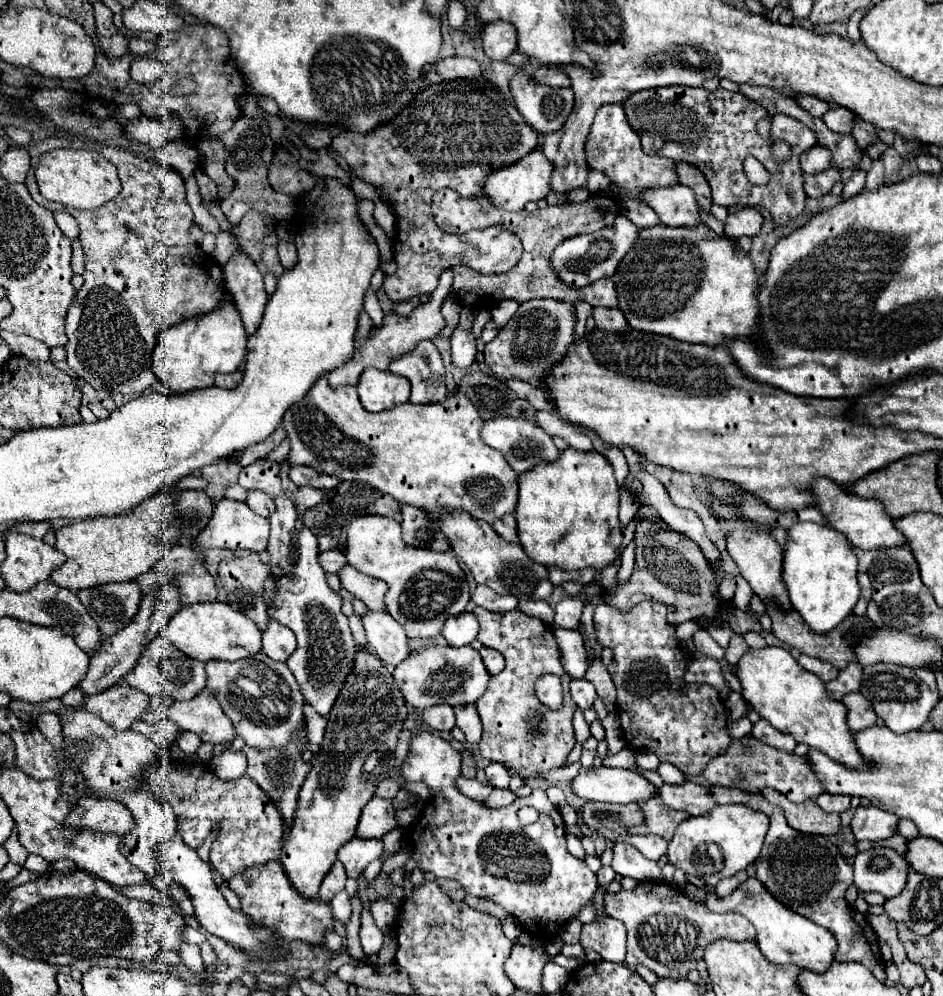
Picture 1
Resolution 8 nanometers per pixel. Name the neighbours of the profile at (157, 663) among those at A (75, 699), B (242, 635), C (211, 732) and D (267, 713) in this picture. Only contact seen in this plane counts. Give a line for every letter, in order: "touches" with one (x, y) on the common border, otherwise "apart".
A: apart
B: touches (181, 650)
C: touches (188, 699)
D: touches (205, 674)

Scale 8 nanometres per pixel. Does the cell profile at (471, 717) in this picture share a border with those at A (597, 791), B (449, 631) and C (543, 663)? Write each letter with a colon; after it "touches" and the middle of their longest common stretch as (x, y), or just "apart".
A: apart
B: apart
C: touches (480, 722)

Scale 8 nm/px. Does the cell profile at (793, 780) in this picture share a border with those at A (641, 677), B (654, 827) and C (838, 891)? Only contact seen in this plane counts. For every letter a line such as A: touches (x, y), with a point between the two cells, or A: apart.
A: touches (708, 763)
B: apart
C: touches (736, 787)

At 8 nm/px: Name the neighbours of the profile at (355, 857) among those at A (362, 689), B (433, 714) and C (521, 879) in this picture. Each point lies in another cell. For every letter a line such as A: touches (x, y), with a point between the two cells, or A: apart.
A: touches (343, 845)
B: apart
C: apart

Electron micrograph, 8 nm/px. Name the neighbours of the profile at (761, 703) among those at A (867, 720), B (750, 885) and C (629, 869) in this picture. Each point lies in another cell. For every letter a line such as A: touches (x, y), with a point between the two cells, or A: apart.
A: touches (846, 716)
B: apart
C: apart

